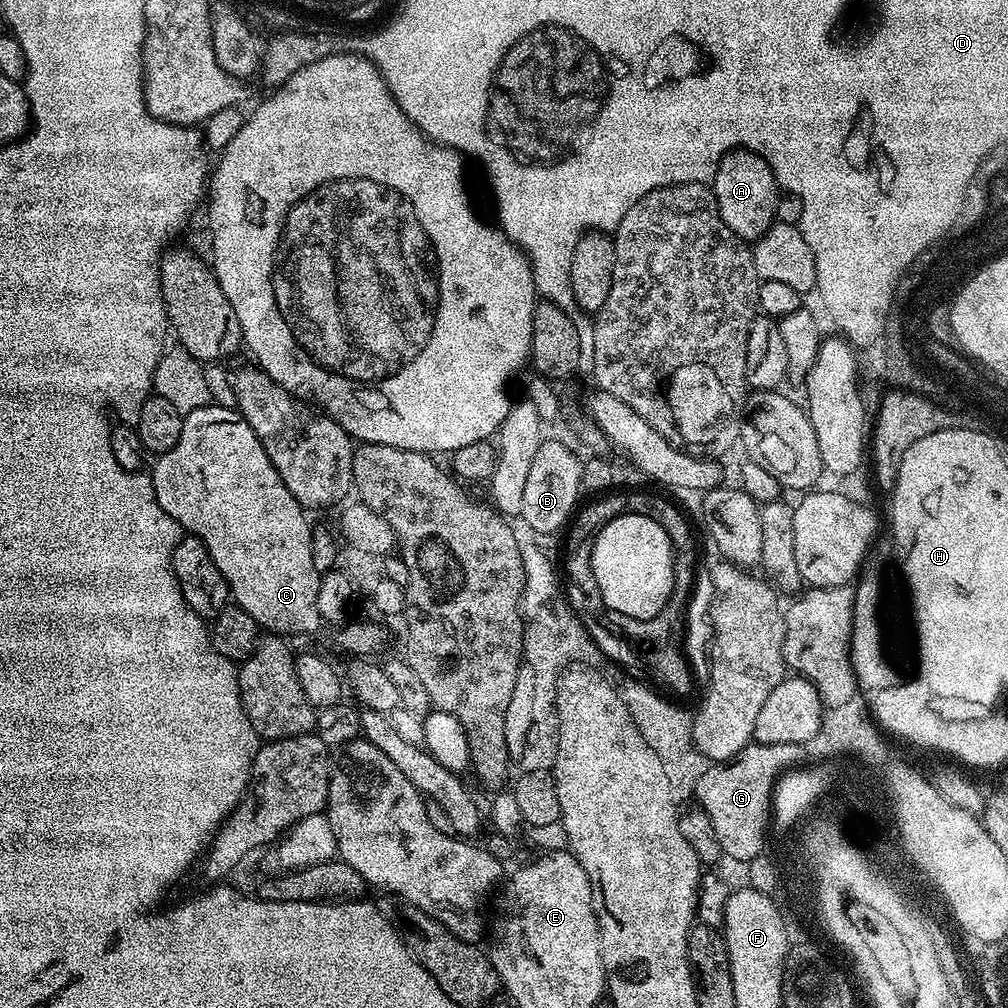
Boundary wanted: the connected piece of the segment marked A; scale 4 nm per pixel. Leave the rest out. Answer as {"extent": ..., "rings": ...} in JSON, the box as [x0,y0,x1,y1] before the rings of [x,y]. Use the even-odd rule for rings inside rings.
{"extent":[710,150,778,240],"rings":[[[747,150],[725,152],[710,187],[716,196],[722,222],[726,222],[726,226],[730,226],[730,230],[734,230],[740,240],[760,240],[773,226],[776,220],[778,185],[770,166],[758,154]]]}

